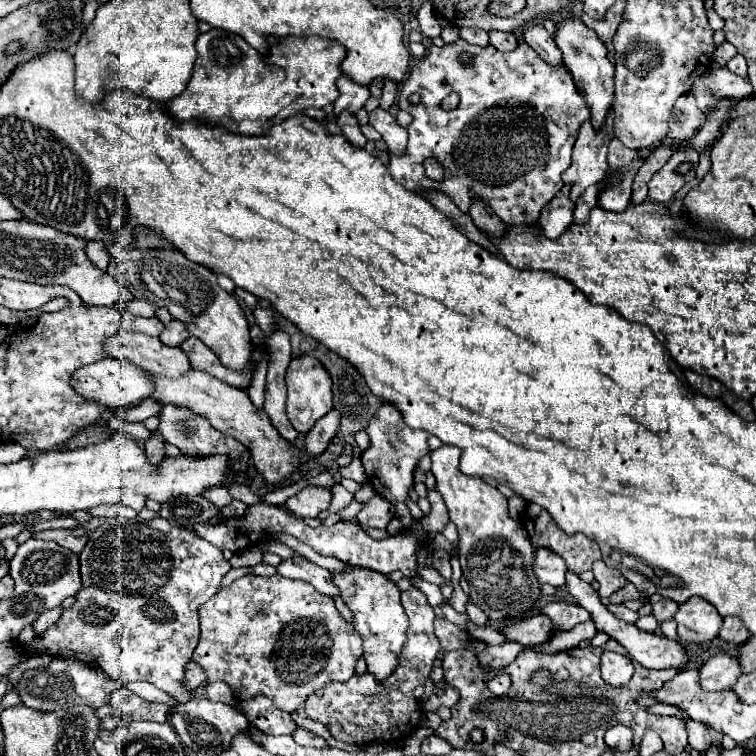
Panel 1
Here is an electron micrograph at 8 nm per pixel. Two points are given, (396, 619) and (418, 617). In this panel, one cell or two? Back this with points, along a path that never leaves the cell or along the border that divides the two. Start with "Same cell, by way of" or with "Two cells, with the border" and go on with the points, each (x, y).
Two cells, with the border (368, 671), (378, 681), (385, 681), (397, 669), (398, 653), (405, 645), (405, 642), (407, 642), (408, 618), (401, 604), (402, 591)

